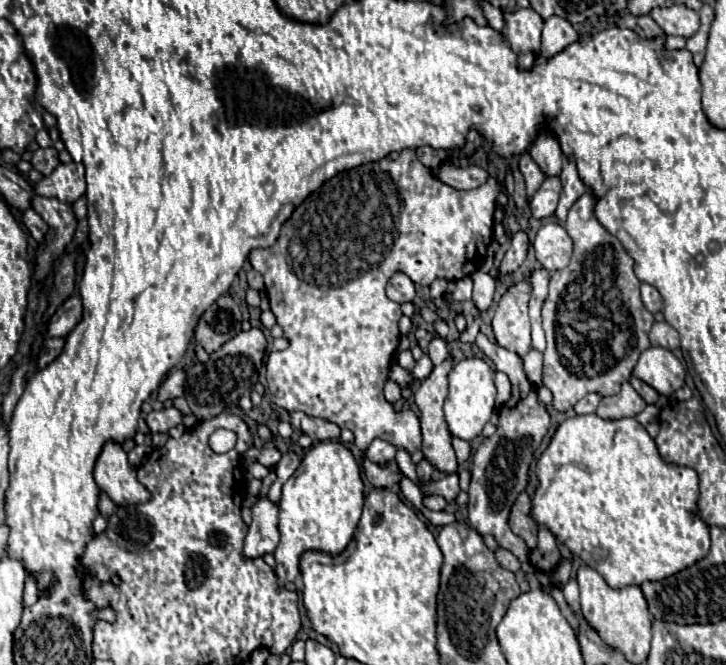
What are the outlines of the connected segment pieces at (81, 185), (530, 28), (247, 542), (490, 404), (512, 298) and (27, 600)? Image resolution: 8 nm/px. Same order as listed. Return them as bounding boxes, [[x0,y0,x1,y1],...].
[[36,161,86,203],[502,7,542,67],[244,497,278,557],[444,359,496,441],[492,281,532,357],[24,573,38,607]]

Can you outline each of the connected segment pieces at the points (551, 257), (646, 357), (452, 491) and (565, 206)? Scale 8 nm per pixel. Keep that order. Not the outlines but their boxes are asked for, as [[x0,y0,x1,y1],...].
[[534,221,572,273],[632,347,686,395],[422,473,460,503],[556,159,586,223]]

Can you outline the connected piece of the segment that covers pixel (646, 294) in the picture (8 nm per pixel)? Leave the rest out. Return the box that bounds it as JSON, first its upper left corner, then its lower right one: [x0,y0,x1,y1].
[640,283,662,313]

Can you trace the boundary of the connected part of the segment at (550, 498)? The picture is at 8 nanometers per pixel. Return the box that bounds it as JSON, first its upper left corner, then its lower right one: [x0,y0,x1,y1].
[532,415,710,589]

